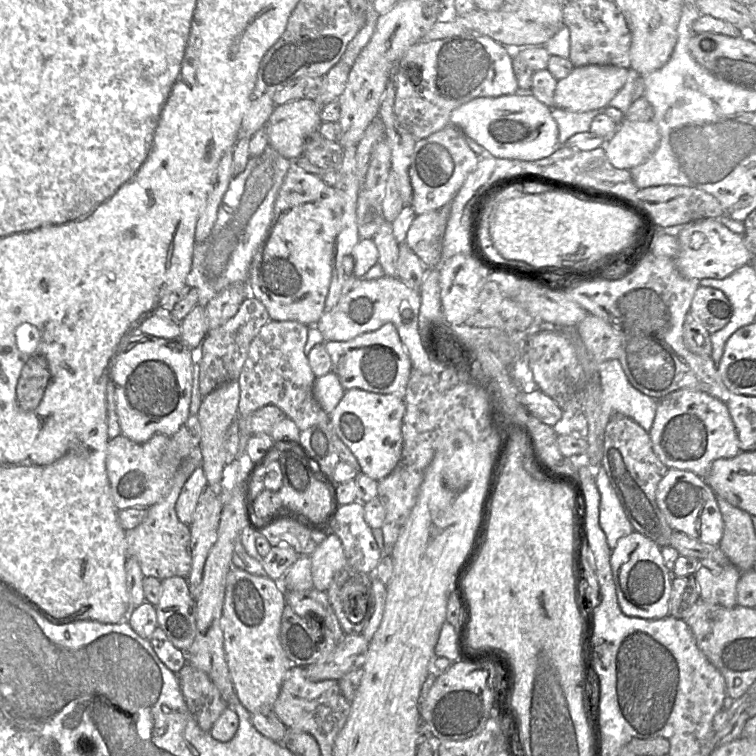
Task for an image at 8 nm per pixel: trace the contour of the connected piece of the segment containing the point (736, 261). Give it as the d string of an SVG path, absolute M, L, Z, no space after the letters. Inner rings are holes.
M709 218L684 226L677 236L679 253L674 259L679 272L688 279L723 279L740 267L751 263L745 237L733 233L718 219Z

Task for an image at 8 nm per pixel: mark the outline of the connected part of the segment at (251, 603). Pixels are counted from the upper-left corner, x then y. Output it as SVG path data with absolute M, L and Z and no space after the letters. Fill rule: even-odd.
M235 566L226 577L221 616L226 663L239 702L250 713L273 710L286 674L292 666L280 641L280 625L286 605L279 581L252 575Z

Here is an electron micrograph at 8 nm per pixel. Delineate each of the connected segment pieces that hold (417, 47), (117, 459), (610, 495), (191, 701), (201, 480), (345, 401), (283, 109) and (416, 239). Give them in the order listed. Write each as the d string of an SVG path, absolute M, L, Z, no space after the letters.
M476 33L419 41L411 46L398 62L394 85L394 114L416 140L451 125L451 112L475 98L520 92L513 72L512 51L489 36Z
M119 435L108 442L106 469L114 505L118 510L133 507L149 508L167 493L178 467L163 464L163 453L171 436L154 435L145 443L133 442Z
M602 466L597 471L596 486L600 493L599 524L613 551L618 540L631 534L634 529Z
M187 663L177 674L187 707L199 727L210 732L213 724L228 707L219 690L203 671Z
M201 466L197 467L185 482L175 504L175 512L180 522L189 525L200 495L207 486L207 479Z
M354 388L344 392L338 405L329 414L329 422L333 432L356 457L360 472L379 481L392 472L401 457L404 413L404 400L396 395Z
M309 99L275 106L264 126L269 146L291 161L301 157L307 138L322 123L321 108L317 101Z
M450 204L417 215L408 230L406 244L427 269L442 262L443 238L450 216Z

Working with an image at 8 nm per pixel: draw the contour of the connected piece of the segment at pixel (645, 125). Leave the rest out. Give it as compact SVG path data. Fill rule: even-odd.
M623 119L603 146L608 160L618 169L631 170L645 162L656 150L660 134L652 121Z

